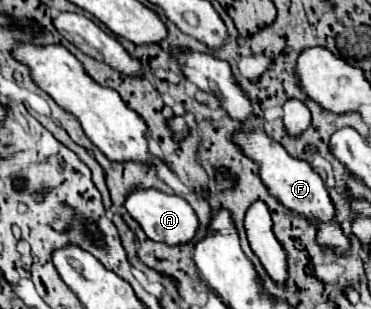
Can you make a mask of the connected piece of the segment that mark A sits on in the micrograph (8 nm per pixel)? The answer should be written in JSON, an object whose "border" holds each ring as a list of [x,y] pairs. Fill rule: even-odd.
{"border":[[[142,187],[132,189],[126,195],[124,207],[130,213],[130,217],[134,221],[138,221],[138,225],[142,227],[142,231],[150,239],[154,239],[154,241],[162,241],[162,243],[168,243],[168,245],[188,243],[194,237],[196,229],[198,229],[196,213],[188,205],[188,201],[184,201],[178,195],[166,195],[166,193],[162,193],[162,191],[154,189],[154,187],[150,187],[150,189],[142,189]]]}

